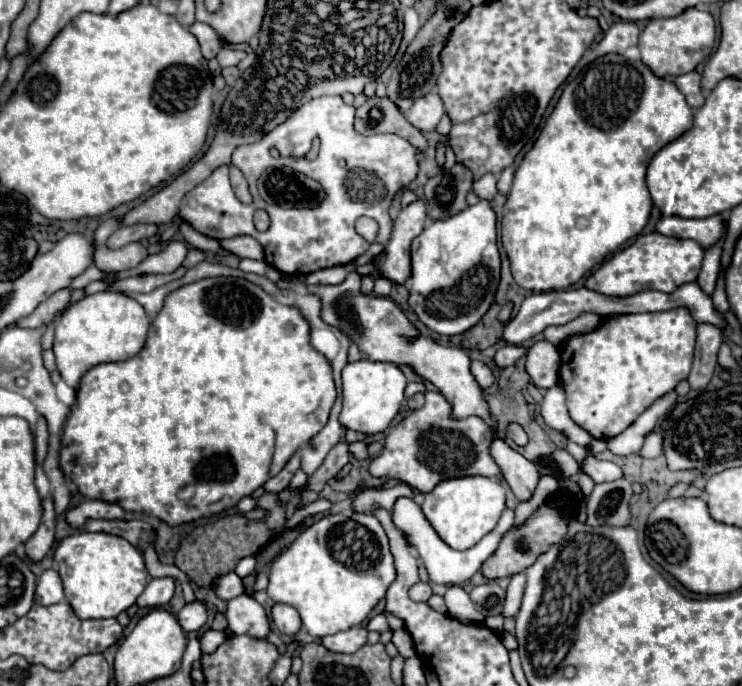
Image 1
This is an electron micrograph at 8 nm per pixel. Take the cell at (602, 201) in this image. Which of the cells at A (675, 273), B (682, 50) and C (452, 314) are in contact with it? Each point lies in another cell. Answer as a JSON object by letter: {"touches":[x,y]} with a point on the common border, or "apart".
{"A":{"touches":[605,260]},"B":{"touches":[653,71]},"C":{"touches":[498,228]}}

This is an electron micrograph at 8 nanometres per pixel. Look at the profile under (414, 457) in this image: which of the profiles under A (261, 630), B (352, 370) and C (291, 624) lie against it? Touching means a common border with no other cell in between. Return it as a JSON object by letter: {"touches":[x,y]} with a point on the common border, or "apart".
{"A":"apart","B":{"touches":[390,427]},"C":"apart"}

